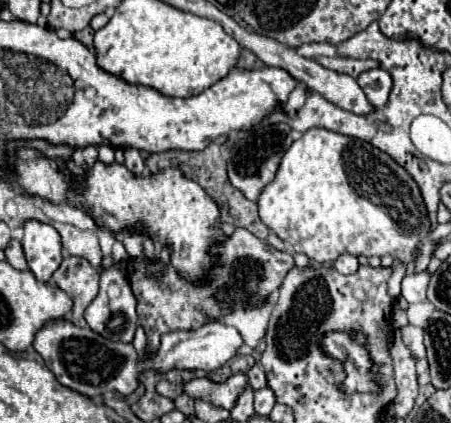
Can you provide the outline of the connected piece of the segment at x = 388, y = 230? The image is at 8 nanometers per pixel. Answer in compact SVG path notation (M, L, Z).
M310 128L284 154L276 178L262 190L258 198L262 222L282 238L290 250L306 254L316 262L334 262L340 254L378 256L392 254L408 264L418 240L430 232L430 220L420 190L412 176L396 164L388 154L380 152L364 140L356 140L332 130Z

